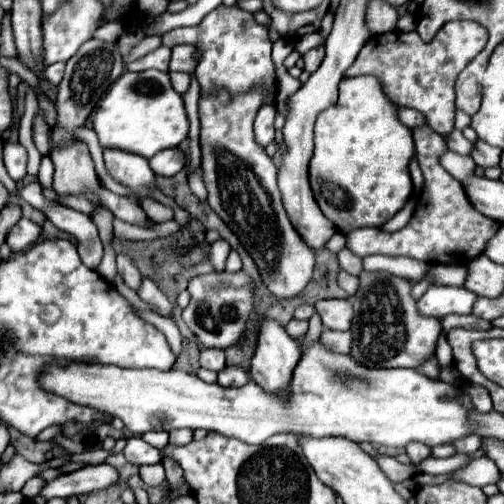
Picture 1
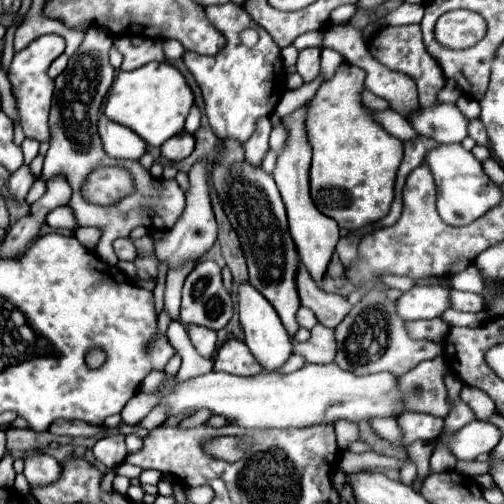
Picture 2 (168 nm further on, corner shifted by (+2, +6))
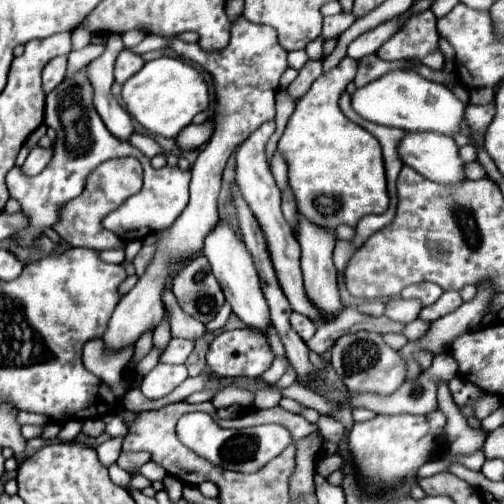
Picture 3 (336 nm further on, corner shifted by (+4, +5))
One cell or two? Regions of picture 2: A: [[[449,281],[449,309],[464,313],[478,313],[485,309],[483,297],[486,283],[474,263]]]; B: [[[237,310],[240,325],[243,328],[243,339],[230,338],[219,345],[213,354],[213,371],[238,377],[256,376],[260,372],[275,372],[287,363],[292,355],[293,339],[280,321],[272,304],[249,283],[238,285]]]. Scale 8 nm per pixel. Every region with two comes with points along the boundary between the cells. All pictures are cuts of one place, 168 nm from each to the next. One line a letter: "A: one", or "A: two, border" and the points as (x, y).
A: two, border (451, 288), (471, 291), (483, 296)
B: two, border (244, 338), (244, 342), (263, 370)

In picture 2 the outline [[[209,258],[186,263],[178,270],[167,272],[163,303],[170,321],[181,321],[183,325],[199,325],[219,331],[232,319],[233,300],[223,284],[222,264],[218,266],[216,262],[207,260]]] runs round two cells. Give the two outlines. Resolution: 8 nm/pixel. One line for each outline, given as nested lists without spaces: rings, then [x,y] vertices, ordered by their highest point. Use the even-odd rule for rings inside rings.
[[[204,257],[203,260],[197,261],[193,270],[186,275],[183,284],[179,321],[183,325],[199,325],[219,331],[232,319],[234,307],[232,297],[223,284],[222,264],[218,266],[216,262],[207,260],[209,258]]]
[[[192,261],[192,263],[184,264],[183,267],[180,267],[178,270],[167,272],[163,303],[164,310],[168,312],[168,316],[170,316],[170,321],[179,321],[183,284],[186,275],[193,270],[195,263],[195,261]]]

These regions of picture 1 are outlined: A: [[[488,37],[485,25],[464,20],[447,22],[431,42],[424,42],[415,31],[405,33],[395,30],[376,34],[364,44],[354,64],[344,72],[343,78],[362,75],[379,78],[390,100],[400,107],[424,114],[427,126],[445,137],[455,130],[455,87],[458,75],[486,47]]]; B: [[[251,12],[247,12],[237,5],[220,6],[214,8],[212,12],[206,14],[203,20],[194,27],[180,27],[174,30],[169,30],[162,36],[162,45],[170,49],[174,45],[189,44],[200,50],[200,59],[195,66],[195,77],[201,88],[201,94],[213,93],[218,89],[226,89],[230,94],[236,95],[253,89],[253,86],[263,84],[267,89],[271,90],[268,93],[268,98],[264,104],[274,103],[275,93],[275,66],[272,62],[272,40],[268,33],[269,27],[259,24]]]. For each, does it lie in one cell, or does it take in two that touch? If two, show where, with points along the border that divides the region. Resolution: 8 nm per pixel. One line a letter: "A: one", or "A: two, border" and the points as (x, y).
A: one
B: one

